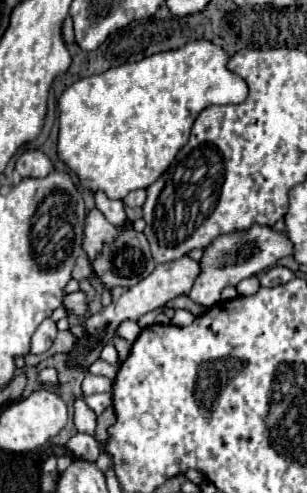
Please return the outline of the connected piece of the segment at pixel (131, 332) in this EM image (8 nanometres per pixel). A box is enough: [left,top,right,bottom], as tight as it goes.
[115,320,141,342]

